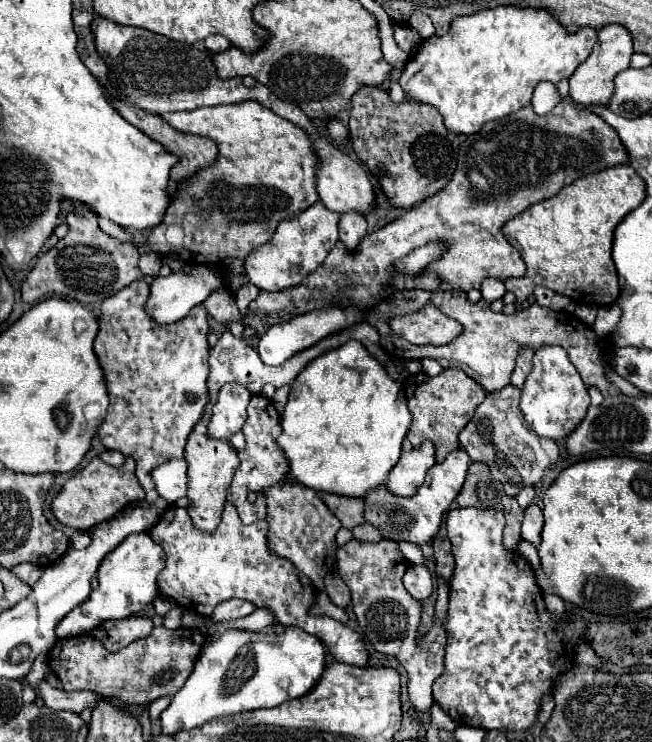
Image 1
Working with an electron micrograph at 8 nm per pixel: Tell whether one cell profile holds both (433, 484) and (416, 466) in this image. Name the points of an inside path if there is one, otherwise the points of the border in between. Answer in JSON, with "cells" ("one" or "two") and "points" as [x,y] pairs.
{"cells":"two","points":[[386,482],[386,485],[395,496],[402,496],[403,498],[413,497],[422,486],[427,472],[437,462]]}

